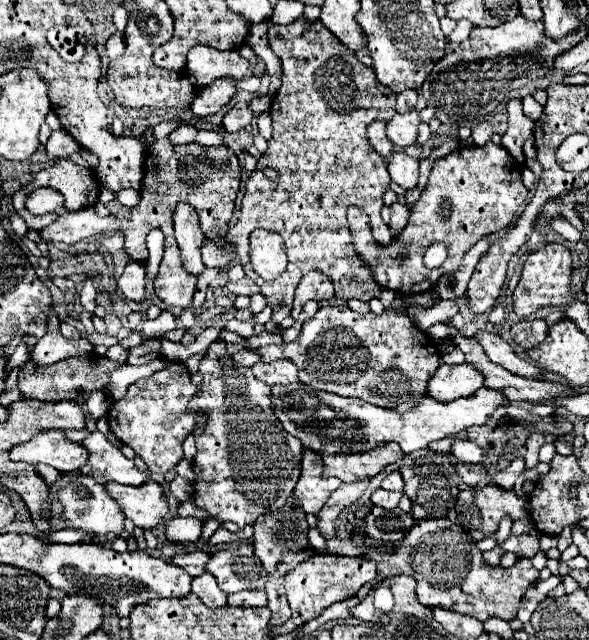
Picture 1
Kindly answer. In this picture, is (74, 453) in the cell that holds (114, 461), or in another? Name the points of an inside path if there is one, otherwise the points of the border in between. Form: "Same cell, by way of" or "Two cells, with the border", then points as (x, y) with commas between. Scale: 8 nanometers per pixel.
Two cells, with the border (80, 471), (80, 469), (85, 465), (85, 462), (88, 458), (88, 452), (85, 450), (85, 448), (83, 448), (83, 446), (81, 446), (81, 443)

